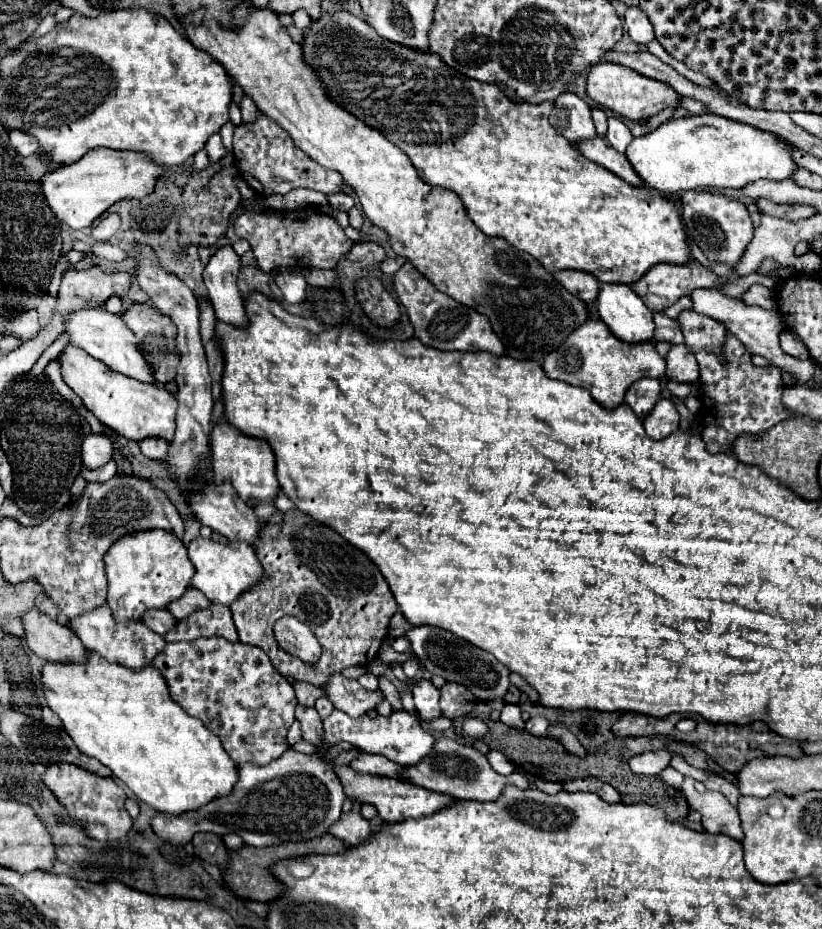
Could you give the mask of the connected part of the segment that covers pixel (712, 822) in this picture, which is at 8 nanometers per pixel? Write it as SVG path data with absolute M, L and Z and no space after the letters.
M686 777L682 791L694 811L702 815L702 825L708 833L722 833L736 841L742 841L742 827L738 819L738 809L718 791L698 791L694 779Z

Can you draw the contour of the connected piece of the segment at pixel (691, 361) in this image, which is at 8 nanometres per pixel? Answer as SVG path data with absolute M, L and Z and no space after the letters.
M672 345L666 355L666 377L678 383L698 381L698 361L686 345Z

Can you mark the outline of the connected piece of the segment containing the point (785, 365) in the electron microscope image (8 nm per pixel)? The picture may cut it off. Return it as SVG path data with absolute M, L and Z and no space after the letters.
M698 289L698 291L694 291L690 297L692 297L692 303L694 303L694 311L704 313L704 315L708 315L708 317L712 317L712 319L722 321L724 327L726 327L732 335L736 335L752 355L762 355L762 357L766 357L768 361L772 361L772 365L794 373L794 357L786 355L786 353L780 349L780 343L778 343L778 335L780 335L780 331L784 329L782 315L780 315L778 309L766 311L766 309L762 309L762 307L750 307L750 305L746 305L746 303L740 301L740 299L732 299L732 297L726 297L726 295L718 293L718 289Z

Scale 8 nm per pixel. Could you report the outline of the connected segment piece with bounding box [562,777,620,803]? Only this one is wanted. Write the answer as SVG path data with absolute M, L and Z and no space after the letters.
M590 777L590 779L572 779L572 781L562 783L562 787L564 787L564 791L570 791L570 793L572 791L596 793L600 799L604 799L608 803L618 803L620 801L620 793L612 785L608 785L604 781L598 781L594 777Z

